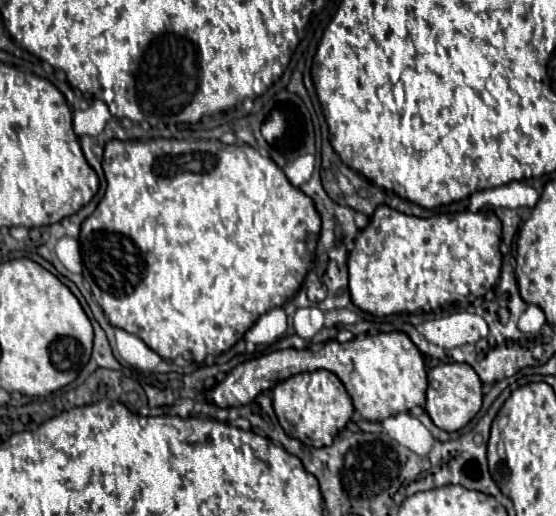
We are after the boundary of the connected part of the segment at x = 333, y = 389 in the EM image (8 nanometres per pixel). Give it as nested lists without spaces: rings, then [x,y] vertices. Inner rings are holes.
[[[314,370],[314,372],[300,372],[272,388],[272,406],[276,418],[284,432],[292,438],[298,438],[302,444],[308,446],[330,446],[336,434],[348,424],[352,418],[352,400],[340,382],[340,378],[328,370]]]

